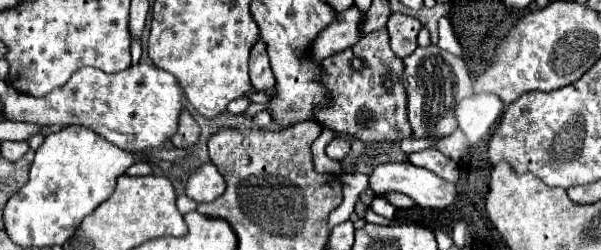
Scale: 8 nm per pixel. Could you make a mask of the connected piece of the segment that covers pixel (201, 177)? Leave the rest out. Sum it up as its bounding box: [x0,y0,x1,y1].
[186,164,226,202]

